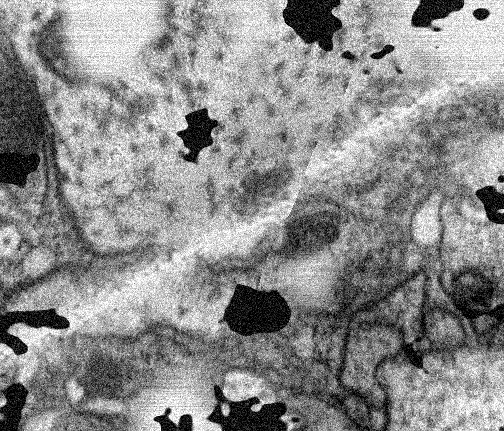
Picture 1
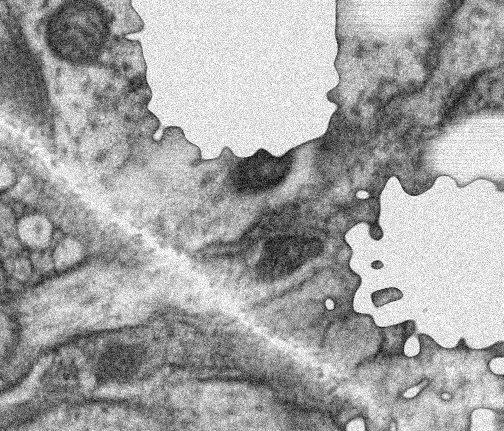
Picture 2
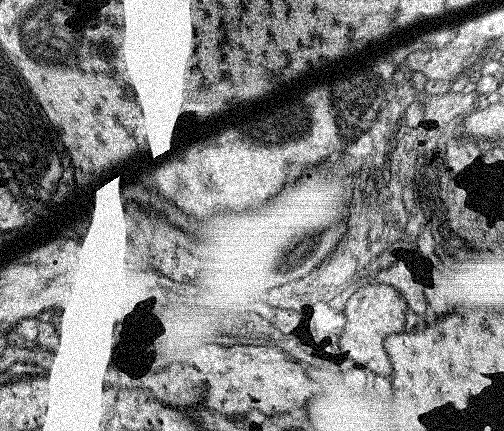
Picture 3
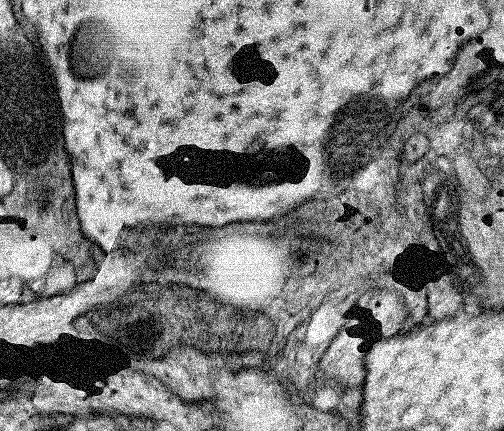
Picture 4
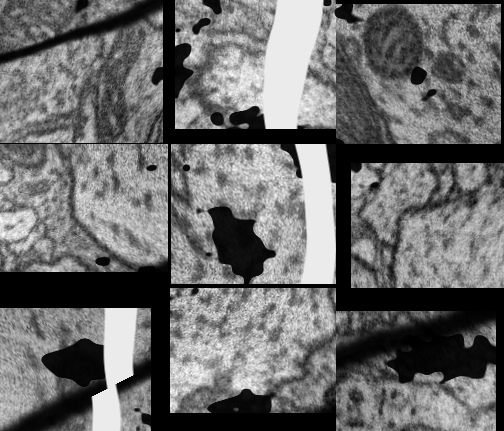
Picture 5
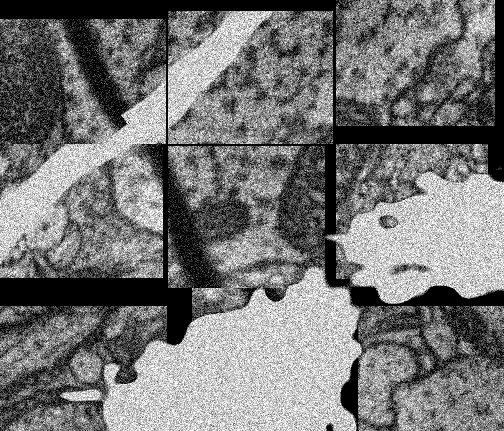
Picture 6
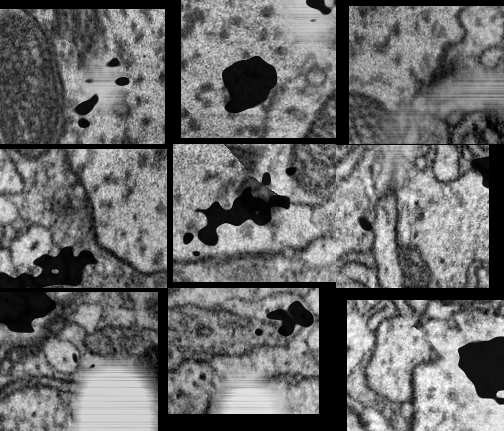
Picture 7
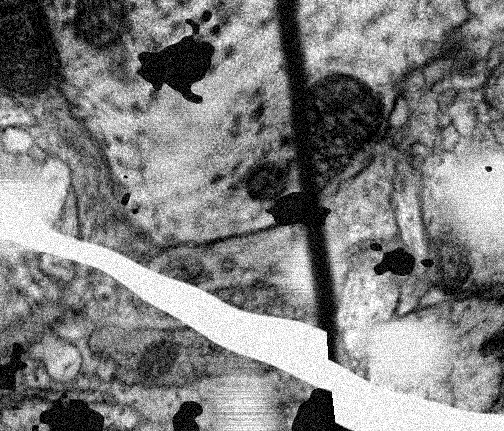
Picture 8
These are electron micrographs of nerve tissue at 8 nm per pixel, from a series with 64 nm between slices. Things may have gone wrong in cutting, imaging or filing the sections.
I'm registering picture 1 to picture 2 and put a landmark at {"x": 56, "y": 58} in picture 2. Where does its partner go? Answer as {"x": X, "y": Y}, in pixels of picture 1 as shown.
{"x": 50, "y": 73}

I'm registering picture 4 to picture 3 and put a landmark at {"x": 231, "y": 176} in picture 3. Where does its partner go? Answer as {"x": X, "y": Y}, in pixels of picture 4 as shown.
{"x": 239, "y": 204}

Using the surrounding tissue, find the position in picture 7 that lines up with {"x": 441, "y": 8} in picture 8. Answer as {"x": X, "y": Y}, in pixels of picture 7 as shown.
{"x": 438, "y": 26}

